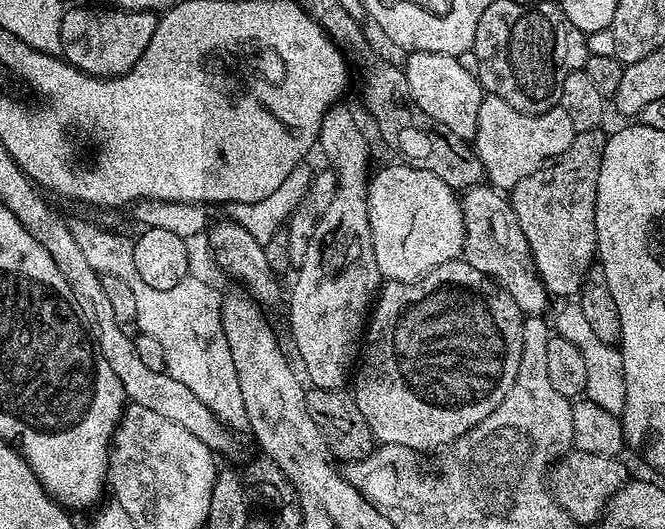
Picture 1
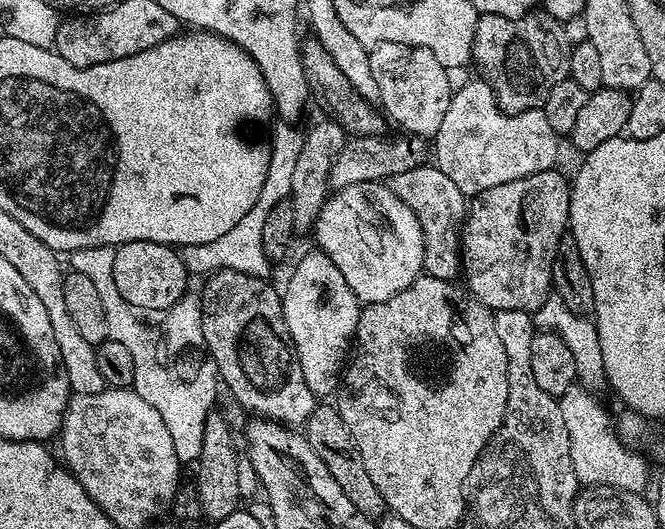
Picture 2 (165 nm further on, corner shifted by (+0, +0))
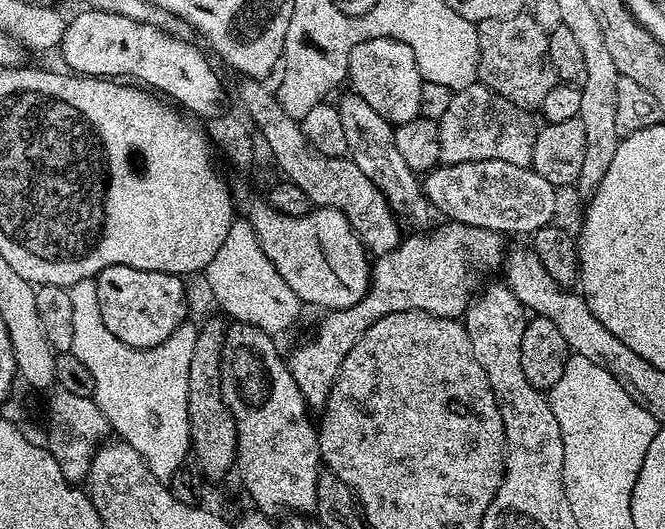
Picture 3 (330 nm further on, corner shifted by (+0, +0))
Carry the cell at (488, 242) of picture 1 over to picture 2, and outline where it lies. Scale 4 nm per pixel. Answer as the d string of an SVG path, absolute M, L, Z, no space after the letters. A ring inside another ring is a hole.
M425 166L406 170L406 174L398 174L390 182L390 187L399 200L410 208L420 223L424 235L424 266L423 271L439 280L448 280L458 272L458 256L452 253L452 248L446 241L440 240L440 232L444 232L452 223L459 221L466 212L466 197L463 192L442 174L435 166Z

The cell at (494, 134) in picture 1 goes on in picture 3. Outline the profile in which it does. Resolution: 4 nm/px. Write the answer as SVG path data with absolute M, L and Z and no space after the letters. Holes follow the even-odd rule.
M479 82L453 91L451 96L452 101L445 106L444 113L438 116L438 123L440 126L440 164L457 164L458 162L474 162L475 160L497 160L498 162L514 162L514 166L522 166L523 168L527 168L531 165L538 128L537 125L532 125L532 120L528 117L531 115L529 115L525 109L519 108L514 102L502 98L494 90L490 90L485 84Z

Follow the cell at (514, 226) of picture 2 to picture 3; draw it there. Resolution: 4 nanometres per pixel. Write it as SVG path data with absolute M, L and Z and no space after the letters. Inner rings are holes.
M455 222L440 223L444 224L438 225L436 229L433 227L427 234L412 234L416 236L410 237L409 240L408 237L401 239L394 250L379 253L370 268L366 295L358 302L354 302L354 306L329 311L325 315L328 317L317 326L316 333L309 340L302 341L293 350L292 356L287 357L288 369L292 372L294 382L298 382L302 390L305 404L316 410L323 409L336 381L338 370L342 362L346 362L346 354L354 350L358 338L362 338L362 334L366 334L368 327L378 322L378 318L386 318L386 314L395 312L428 312L432 316L444 316L447 320L463 317L464 310L474 292L472 272L488 272L491 268L499 269L503 265L506 259L506 247L504 248L505 237L501 233Z

